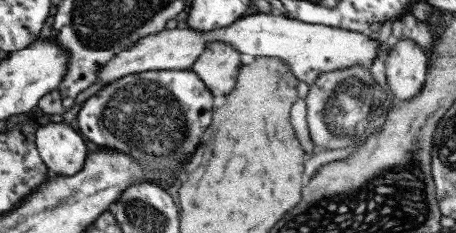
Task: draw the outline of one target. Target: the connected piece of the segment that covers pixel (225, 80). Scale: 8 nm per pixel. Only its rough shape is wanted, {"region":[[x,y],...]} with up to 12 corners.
{"region":[[212,41],[190,67],[213,95],[237,83],[241,53]]}

